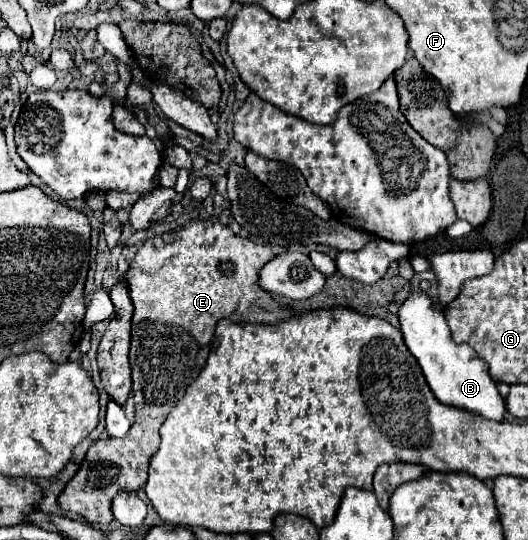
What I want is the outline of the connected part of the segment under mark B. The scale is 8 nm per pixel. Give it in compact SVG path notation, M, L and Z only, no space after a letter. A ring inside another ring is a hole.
M415 291L401 305L399 323L401 323L405 345L417 359L439 403L453 405L469 413L477 413L479 417L487 417L491 421L503 421L507 405L505 399L499 395L495 381L489 375L489 365L483 359L479 359L479 355L467 343L455 343L451 339L451 331L445 323L443 307L433 309L433 301L425 293Z

